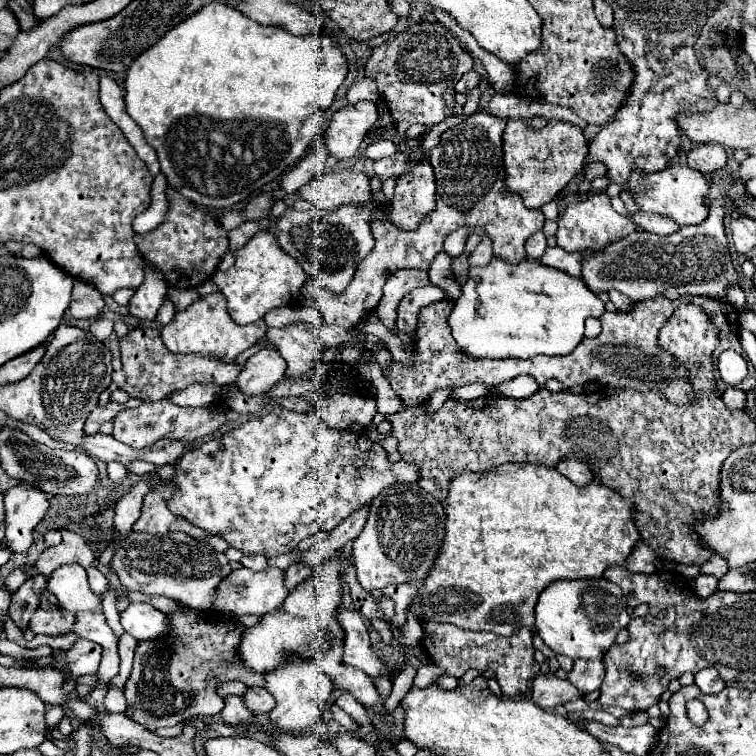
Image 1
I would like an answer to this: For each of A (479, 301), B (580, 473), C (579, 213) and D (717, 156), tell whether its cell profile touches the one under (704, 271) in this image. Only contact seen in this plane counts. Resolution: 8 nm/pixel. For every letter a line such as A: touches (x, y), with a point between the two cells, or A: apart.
A: touches (587, 286)
B: apart
C: touches (612, 241)
D: touches (717, 170)

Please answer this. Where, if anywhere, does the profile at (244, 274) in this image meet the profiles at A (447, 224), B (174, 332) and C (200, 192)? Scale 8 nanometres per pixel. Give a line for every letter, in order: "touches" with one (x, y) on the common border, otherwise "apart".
A: touches (299, 292)
B: touches (228, 313)
C: apart

